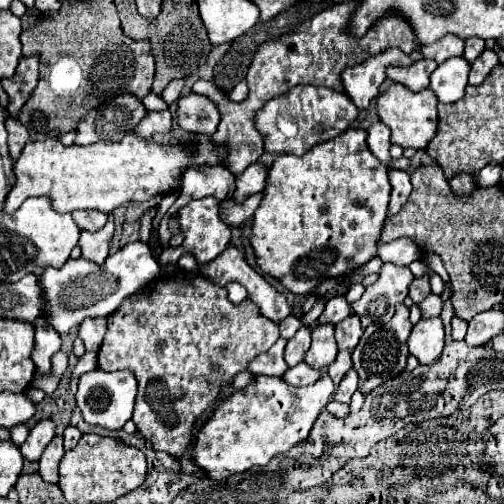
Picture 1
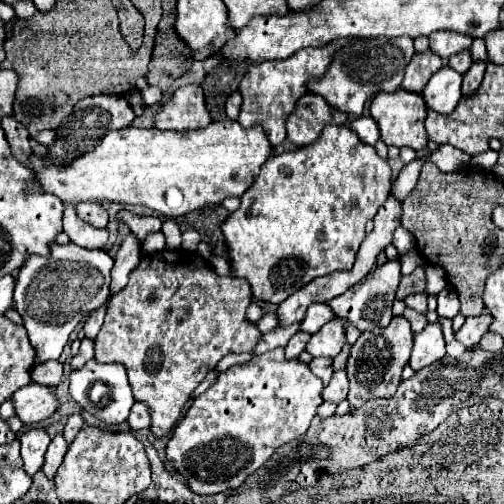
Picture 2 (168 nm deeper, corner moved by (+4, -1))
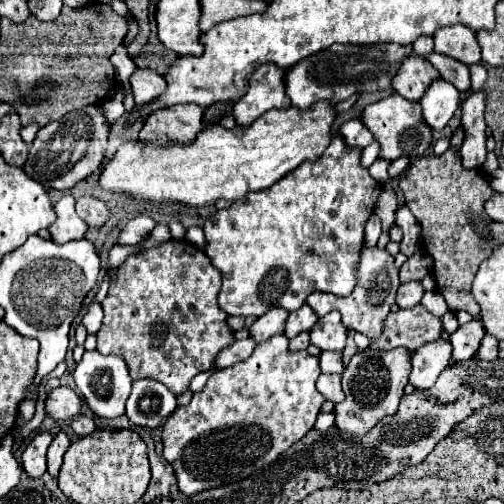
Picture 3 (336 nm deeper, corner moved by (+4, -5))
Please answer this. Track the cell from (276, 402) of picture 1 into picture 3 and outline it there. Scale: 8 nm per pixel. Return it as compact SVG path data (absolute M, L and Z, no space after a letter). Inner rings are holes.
M283 334L257 344L247 360L211 374L203 390L195 392L189 404L177 406L167 418L163 426L163 456L173 466L183 494L197 494L251 476L253 470L275 462L313 428L319 408L325 402L315 388L315 380L321 374L319 356L311 356L307 350L291 352L287 344L289 340Z

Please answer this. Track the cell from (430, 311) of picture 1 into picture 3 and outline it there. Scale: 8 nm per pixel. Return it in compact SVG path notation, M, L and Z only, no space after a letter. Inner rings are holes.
M405 282L397 290L397 306L399 308L411 308L417 306L423 298L423 286L419 282Z

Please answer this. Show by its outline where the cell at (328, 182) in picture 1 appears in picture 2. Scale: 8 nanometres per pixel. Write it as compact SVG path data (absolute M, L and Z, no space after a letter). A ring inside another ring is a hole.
M325 126L317 142L277 154L277 162L265 162L251 188L241 196L239 210L223 222L221 230L227 238L231 268L239 278L249 280L257 300L279 304L311 280L353 266L365 238L365 224L375 218L389 192L391 168L377 156L375 148L365 146L347 126Z

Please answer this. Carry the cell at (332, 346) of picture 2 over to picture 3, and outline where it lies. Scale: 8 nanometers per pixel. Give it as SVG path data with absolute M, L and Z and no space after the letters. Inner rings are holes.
M329 312L327 316L321 316L313 328L309 330L311 344L315 344L321 350L343 350L347 328L341 322L339 312Z

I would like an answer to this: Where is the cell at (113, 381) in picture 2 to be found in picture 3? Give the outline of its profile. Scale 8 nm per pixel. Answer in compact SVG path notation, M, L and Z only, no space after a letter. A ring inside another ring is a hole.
M97 350L85 352L83 358L77 362L77 368L73 372L75 384L79 394L83 396L85 404L101 418L119 418L125 414L125 402L129 398L131 390L131 376L127 370L127 364L121 362L121 356L103 356Z

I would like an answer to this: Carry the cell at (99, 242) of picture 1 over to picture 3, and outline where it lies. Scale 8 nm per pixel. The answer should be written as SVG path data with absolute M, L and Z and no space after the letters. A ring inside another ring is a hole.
M63 196L55 206L55 214L57 220L49 226L49 234L53 242L71 242L71 240L79 240L85 236L85 222L77 216L75 212L75 198L73 196Z

